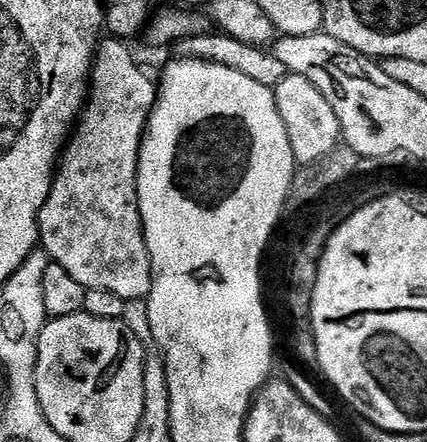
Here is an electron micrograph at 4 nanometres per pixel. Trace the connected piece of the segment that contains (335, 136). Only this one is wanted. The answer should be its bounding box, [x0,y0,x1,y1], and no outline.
[272,73,342,166]

